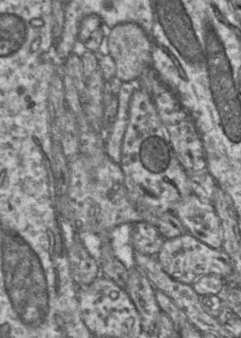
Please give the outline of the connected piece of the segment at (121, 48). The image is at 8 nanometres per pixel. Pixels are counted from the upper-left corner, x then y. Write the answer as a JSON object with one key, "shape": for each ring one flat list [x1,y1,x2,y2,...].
{"shape":[[126,22,107,30,106,41,109,55,116,64,116,79,119,82,137,82,142,72,152,64,152,40,136,23]]}

